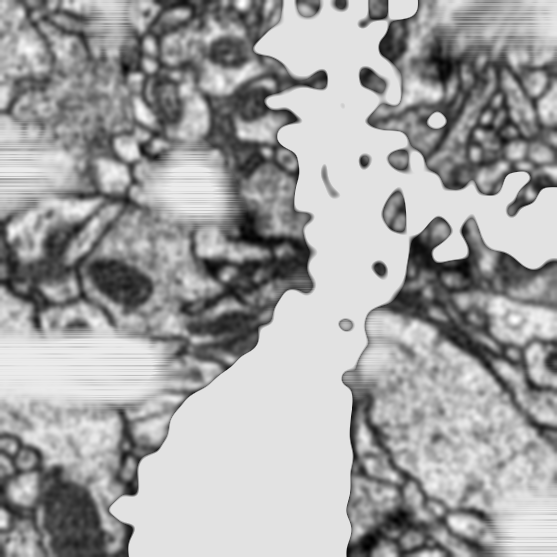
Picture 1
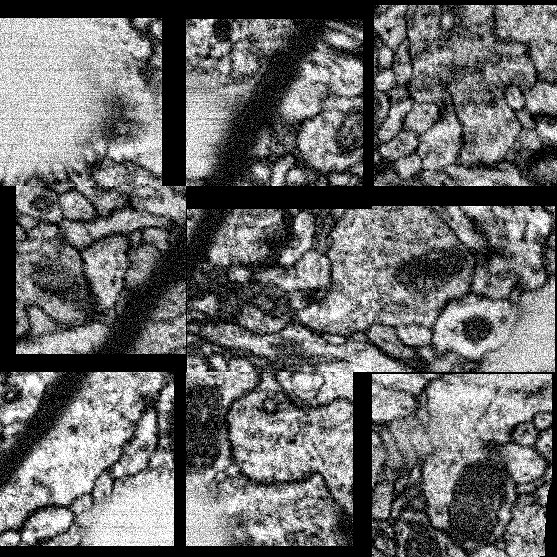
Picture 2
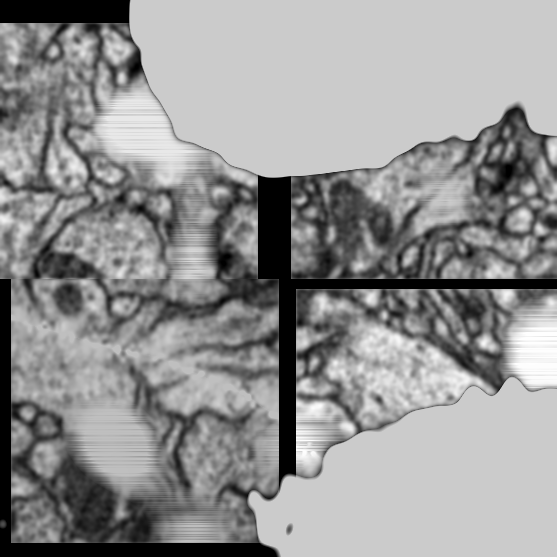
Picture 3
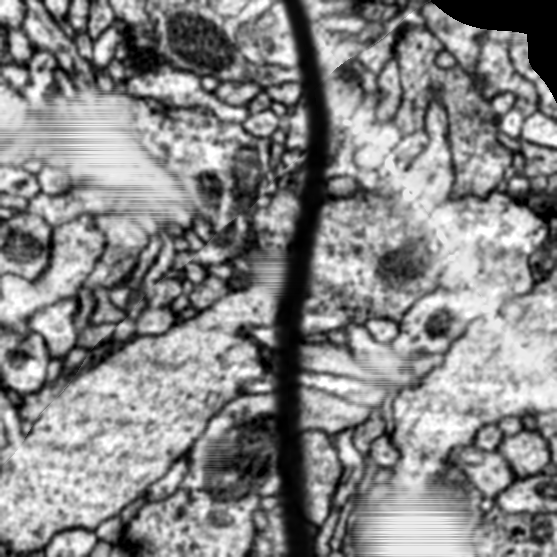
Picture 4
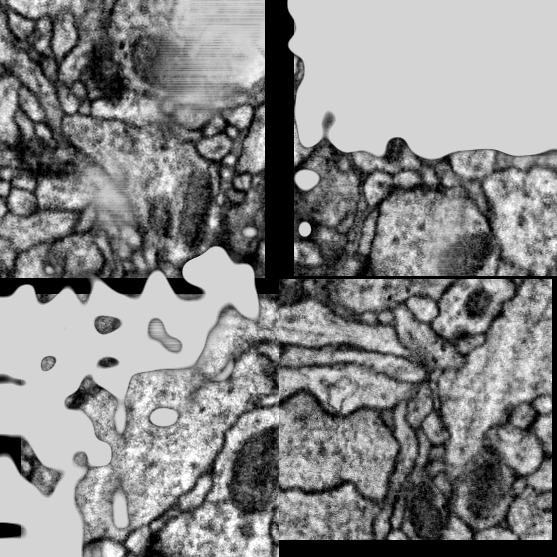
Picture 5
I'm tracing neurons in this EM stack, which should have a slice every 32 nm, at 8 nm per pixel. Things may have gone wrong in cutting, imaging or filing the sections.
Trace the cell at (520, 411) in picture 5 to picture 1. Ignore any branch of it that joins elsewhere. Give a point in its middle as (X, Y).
(25, 460)

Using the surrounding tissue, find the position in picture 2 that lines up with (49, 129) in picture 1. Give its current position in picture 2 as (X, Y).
(496, 97)

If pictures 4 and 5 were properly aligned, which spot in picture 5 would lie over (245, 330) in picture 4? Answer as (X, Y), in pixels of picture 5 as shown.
(247, 343)

